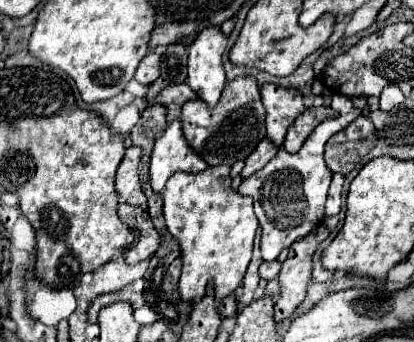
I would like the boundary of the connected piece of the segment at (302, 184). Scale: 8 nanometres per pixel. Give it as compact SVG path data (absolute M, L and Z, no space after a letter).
M333 94L331 108L337 110L337 116L323 120L303 142L301 150L297 154L285 152L285 148L279 148L279 152L253 176L245 178L239 186L239 194L251 196L255 202L255 216L261 226L261 256L263 260L277 260L281 250L291 248L293 242L305 238L313 228L317 228L325 218L325 198L329 190L329 182L333 172L327 168L323 158L323 148L327 140L343 130L347 124L351 124L361 110L357 110L351 102L351 98Z

